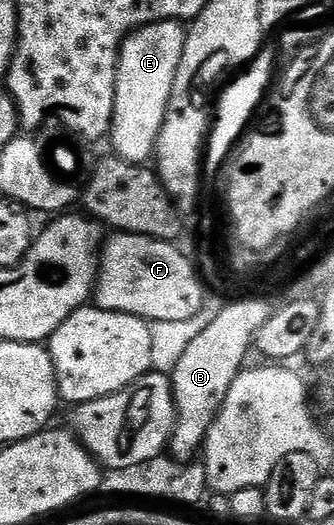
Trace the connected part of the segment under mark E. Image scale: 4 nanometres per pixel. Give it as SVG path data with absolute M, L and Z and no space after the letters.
M152 22L134 30L121 46L117 61L117 83L113 89L113 128L111 131L112 153L116 157L145 164L154 157L157 137L161 135L167 104L171 100L171 84L175 84L175 72L179 72L179 60L183 60L186 27L180 22Z

